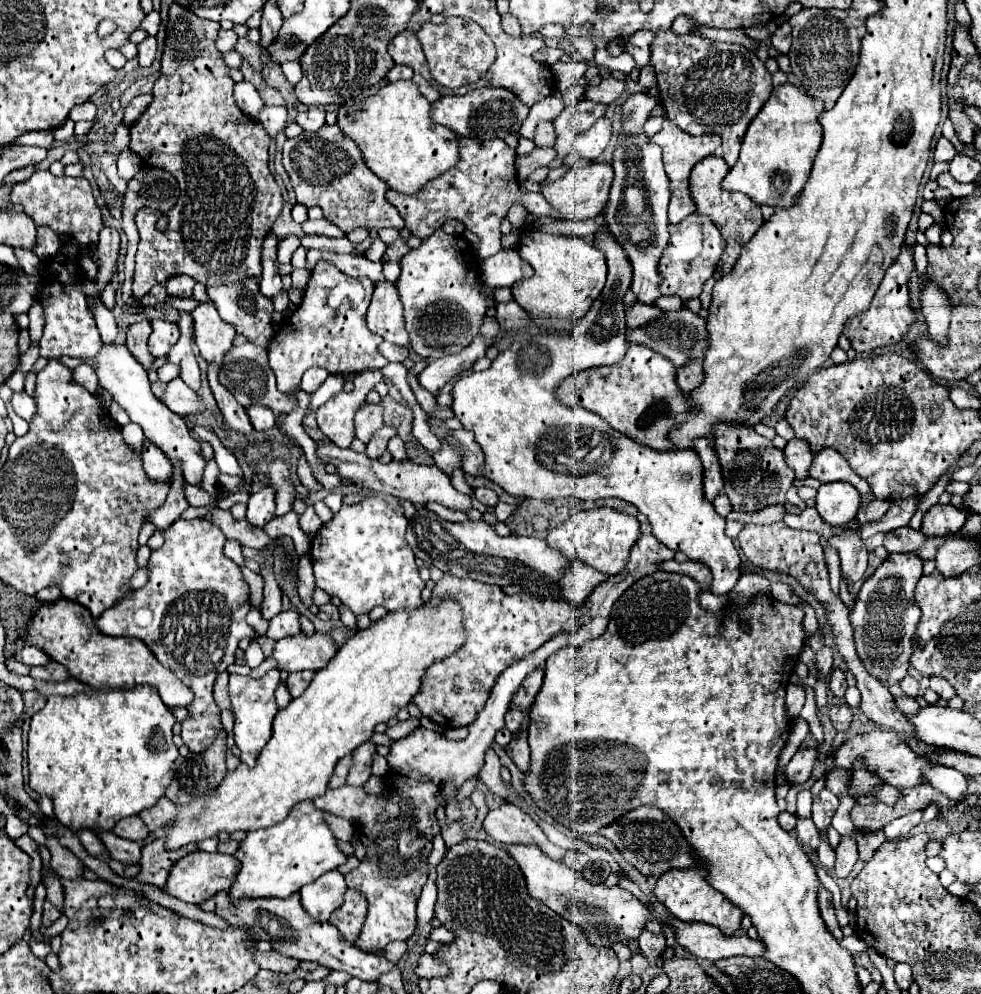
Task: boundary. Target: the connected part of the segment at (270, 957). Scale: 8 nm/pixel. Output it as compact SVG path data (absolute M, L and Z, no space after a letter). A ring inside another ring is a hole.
M253 950L255 954L255 964L259 964L261 968L267 968L267 970L273 970L273 972L293 972L299 962L293 960L293 958L287 958L275 950L269 950L269 952L261 952L261 950Z

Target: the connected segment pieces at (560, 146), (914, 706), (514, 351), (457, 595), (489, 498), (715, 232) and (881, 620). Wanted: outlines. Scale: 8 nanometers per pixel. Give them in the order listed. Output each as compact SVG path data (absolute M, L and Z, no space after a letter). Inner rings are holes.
M579 100L573 106L567 106L555 120L555 132L557 132L557 142L555 150L559 158L567 158L573 152L573 142L575 136L587 128L591 128L597 118L605 116L607 104L601 102L591 102L591 100Z
M897 698L897 706L899 706L903 712L907 712L907 716L917 716L919 710L921 710L919 702L913 700L913 698Z
M603 228L599 230L595 246L603 250L609 266L607 284L601 296L595 300L591 310L583 320L575 324L575 328L567 334L549 334L533 338L533 346L525 352L519 338L503 350L493 364L483 372L471 372L457 380L453 386L453 414L461 420L467 430L475 430L475 440L485 452L485 474L489 480L499 484L505 492L523 498L563 498L573 496L577 500L597 500L597 498L623 498L639 508L639 512L647 514L653 536L671 550L685 552L691 560L699 560L707 564L713 572L713 594L727 594L739 580L739 564L741 556L733 546L733 540L723 532L725 518L719 516L713 504L703 496L703 466L695 448L687 450L653 450L647 446L637 444L629 436L615 432L601 416L595 412L587 412L583 408L565 406L557 396L555 390L559 384L581 370L595 368L595 366L611 366L617 364L627 352L625 340L625 310L623 310L623 296L631 284L631 264L623 252L623 248L613 240L613 236Z
M445 574L435 584L429 604L437 606L447 598L453 598L461 606L467 642L459 646L451 656L427 668L421 678L419 692L413 696L413 702L419 706L421 714L439 724L443 730L469 726L483 710L495 678L507 666L531 654L557 632L575 628L571 606L563 600L541 600L525 592L509 596L503 594L499 586L487 586L471 578Z
M475 488L475 490L473 490L473 496L475 496L481 504L485 504L485 506L495 506L495 504L497 504L497 494L495 494L493 490L489 490L489 488Z
M697 212L687 216L679 224L671 224L669 232L669 244L659 260L659 274L663 278L659 290L663 296L679 296L681 300L699 298L703 284L717 272L717 262L725 250L725 240L719 228L715 228L715 224L707 220L707 216L701 216Z
M891 554L871 578L865 580L851 610L851 626L855 632L855 648L859 660L877 680L899 684L907 676L911 644L919 624L919 606L915 604L915 586L923 574L923 560L915 554Z

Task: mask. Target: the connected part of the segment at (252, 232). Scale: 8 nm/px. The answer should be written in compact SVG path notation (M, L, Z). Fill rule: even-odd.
M173 2L169 8L167 36L161 60L161 76L153 86L153 102L131 126L129 148L143 158L143 164L171 172L181 188L179 204L167 212L169 228L159 232L155 222L159 214L151 208L141 208L135 214L141 240L135 254L133 294L139 300L155 284L163 284L173 274L187 274L201 284L229 284L247 276L261 276L263 240L269 234L275 218L281 212L283 198L275 178L269 172L267 148L271 138L267 132L239 112L233 100L235 80L229 76L229 66L223 54L215 48L219 24L195 16L191 10Z

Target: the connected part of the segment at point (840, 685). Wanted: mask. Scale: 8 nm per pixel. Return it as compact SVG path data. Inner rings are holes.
M835 668L835 670L831 672L831 684L829 684L829 690L831 690L835 696L839 696L839 698L845 696L847 682L845 682L845 672L843 672L843 670Z

